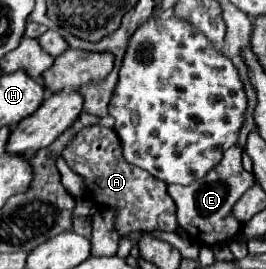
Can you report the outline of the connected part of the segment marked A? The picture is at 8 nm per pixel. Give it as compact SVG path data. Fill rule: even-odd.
M98 124L82 128L76 138L62 150L62 156L72 172L84 178L86 196L98 206L116 210L114 228L120 236L134 230L164 230L176 232L176 204L166 192L166 184L156 180L146 170L128 164L120 152L120 140L112 128L102 128Z

